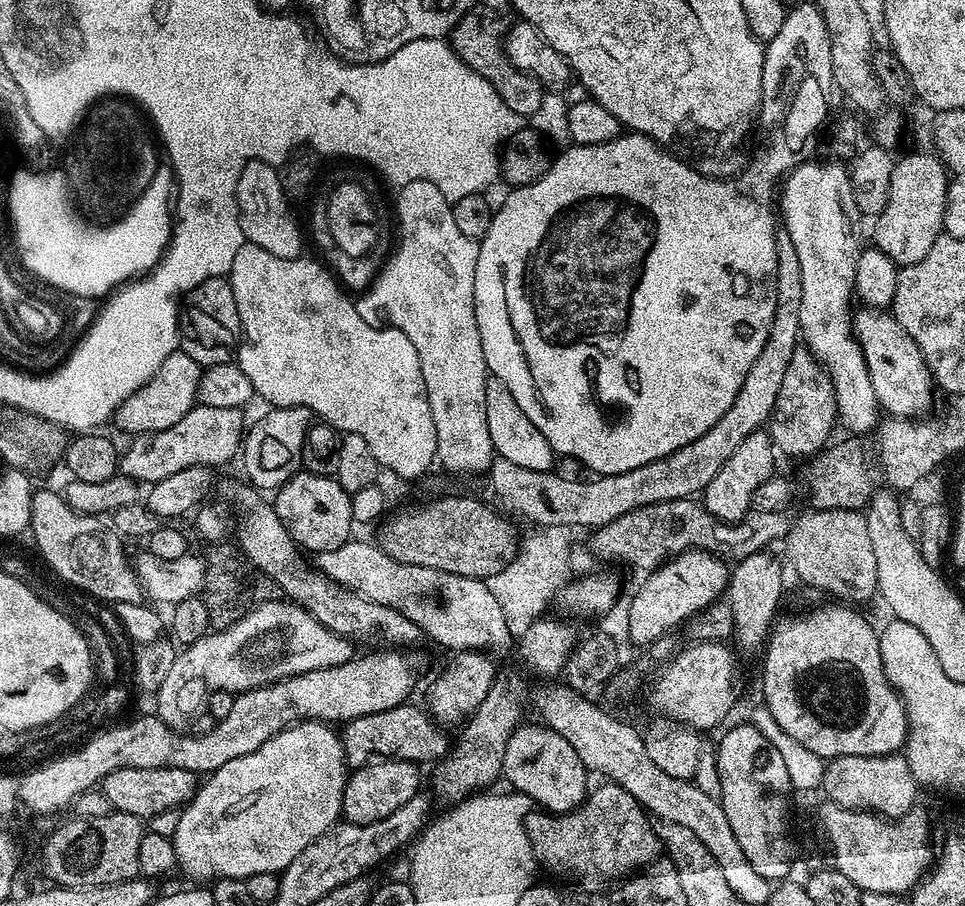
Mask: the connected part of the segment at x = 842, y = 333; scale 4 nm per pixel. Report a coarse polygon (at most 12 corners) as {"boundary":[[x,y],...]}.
{"boundary":[[843,163],[778,192],[802,266],[800,335],[849,433],[882,409],[856,341],[862,213]]}

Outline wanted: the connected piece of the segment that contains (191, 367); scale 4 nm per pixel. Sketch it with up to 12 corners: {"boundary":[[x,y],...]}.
{"boundary":[[171,352],[118,406],[131,434],[170,430],[196,407],[202,365]]}

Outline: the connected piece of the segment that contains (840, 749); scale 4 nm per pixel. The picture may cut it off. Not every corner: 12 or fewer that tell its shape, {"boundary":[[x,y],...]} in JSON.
{"boundary":[[781,619],[763,707],[806,750],[891,756],[908,715],[877,629]]}

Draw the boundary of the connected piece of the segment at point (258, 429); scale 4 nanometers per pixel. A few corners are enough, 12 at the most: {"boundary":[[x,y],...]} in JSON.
{"boundary":[[274,408],[247,429],[247,483],[279,490],[302,468],[307,408]]}

